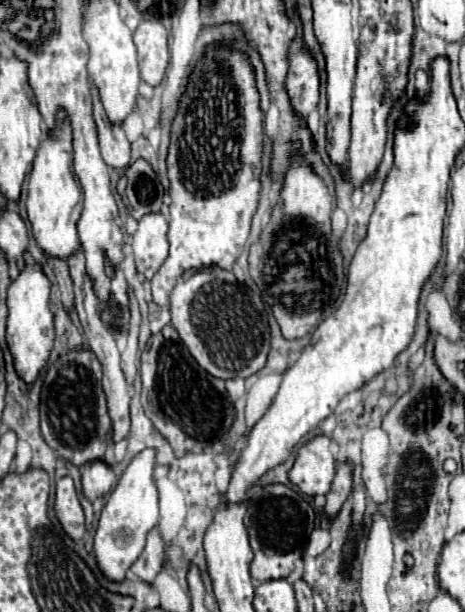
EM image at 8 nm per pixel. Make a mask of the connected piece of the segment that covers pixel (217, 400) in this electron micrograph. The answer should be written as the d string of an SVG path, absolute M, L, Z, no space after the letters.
M165 327L149 339L141 357L141 379L149 393L153 413L151 421L169 441L177 457L183 457L189 451L207 449L231 429L235 421L235 407L227 395L225 381L209 375L197 365L173 327Z

